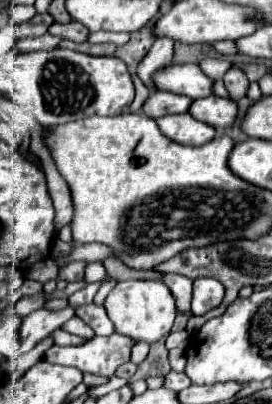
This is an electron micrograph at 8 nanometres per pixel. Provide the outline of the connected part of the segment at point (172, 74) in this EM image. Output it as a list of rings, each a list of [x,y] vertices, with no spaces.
[[[171,65],[155,75],[155,85],[161,91],[173,91],[191,99],[203,99],[213,95],[213,79],[203,75],[199,65]]]

